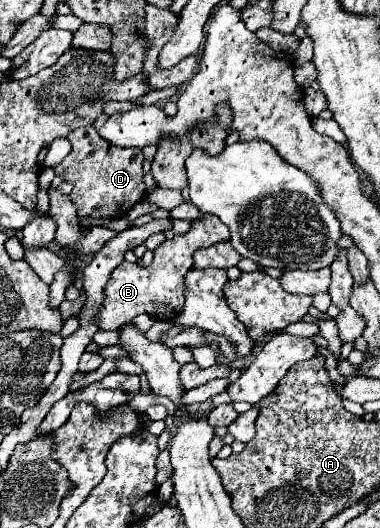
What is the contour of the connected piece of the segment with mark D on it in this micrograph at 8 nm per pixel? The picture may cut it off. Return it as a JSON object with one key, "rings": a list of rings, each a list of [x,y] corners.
{"rings":[[[96,127],[74,129],[68,135],[68,141],[72,143],[72,151],[54,167],[54,171],[58,177],[62,177],[62,181],[74,185],[68,197],[78,209],[78,217],[122,217],[144,199],[146,185],[142,181],[142,149],[116,147],[102,139]]]}

